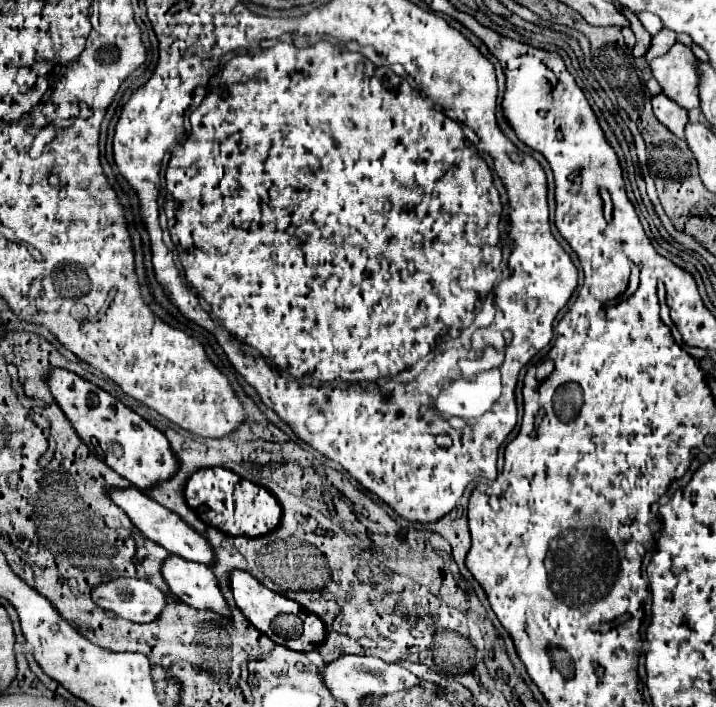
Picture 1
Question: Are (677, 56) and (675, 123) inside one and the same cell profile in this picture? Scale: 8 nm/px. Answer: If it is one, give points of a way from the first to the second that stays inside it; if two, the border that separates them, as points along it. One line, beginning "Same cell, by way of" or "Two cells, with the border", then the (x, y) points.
Two cells, with the border (663, 94), (667, 95), (682, 109), (689, 112)

